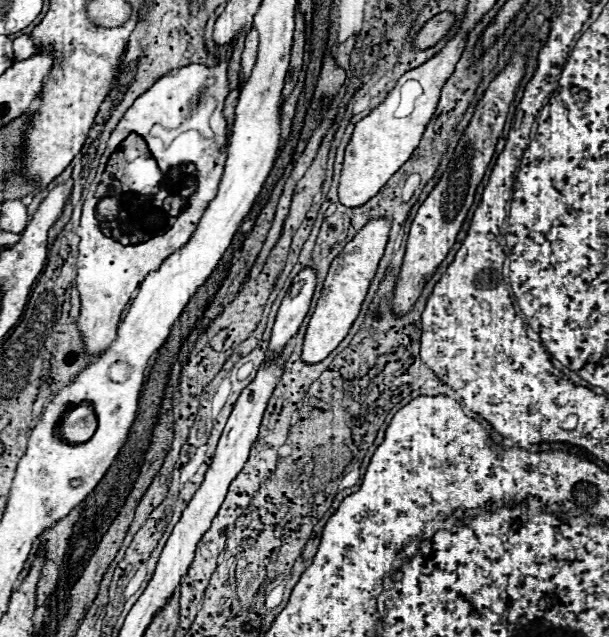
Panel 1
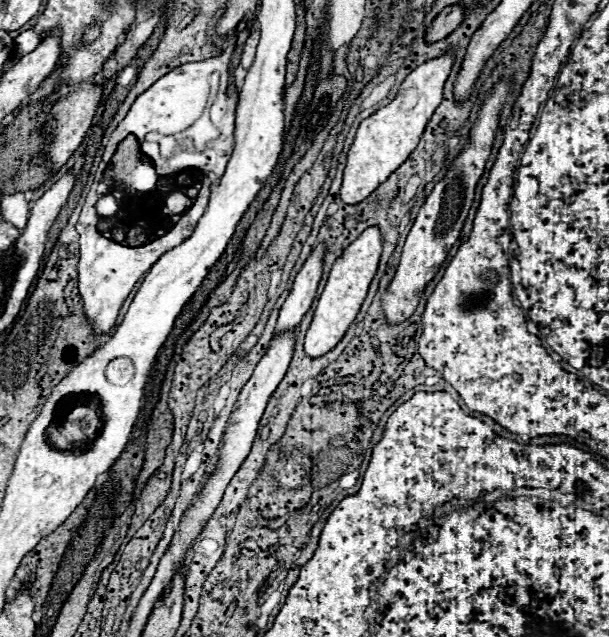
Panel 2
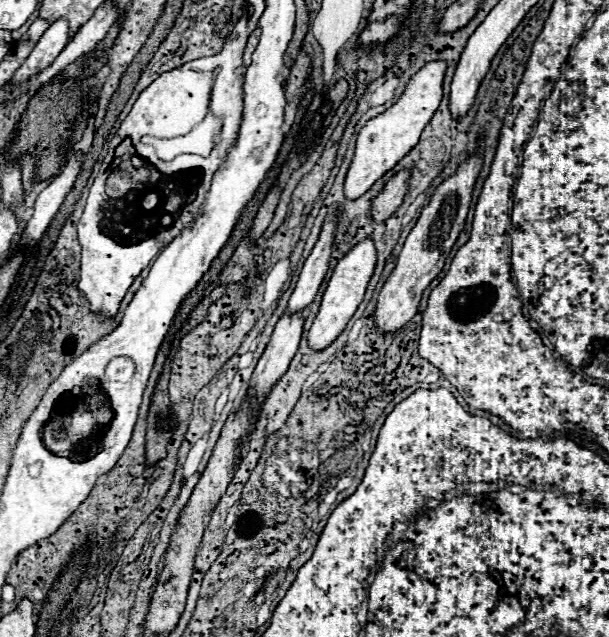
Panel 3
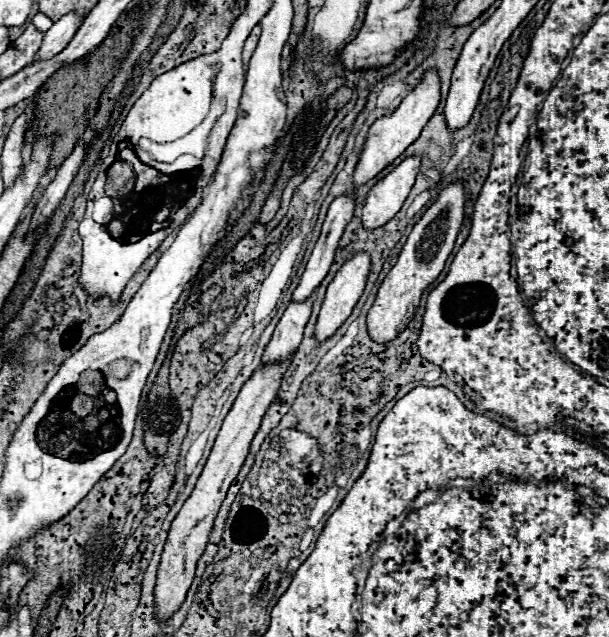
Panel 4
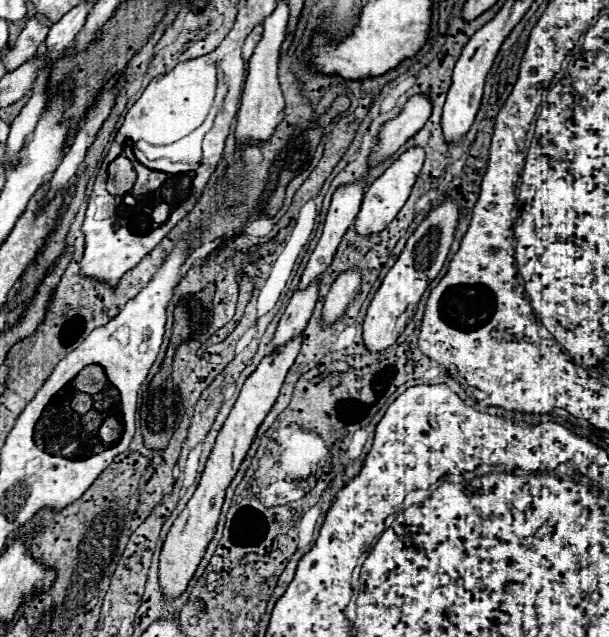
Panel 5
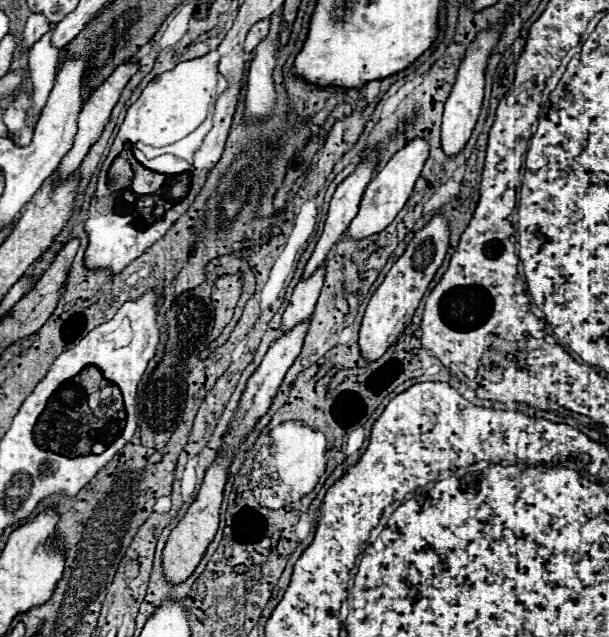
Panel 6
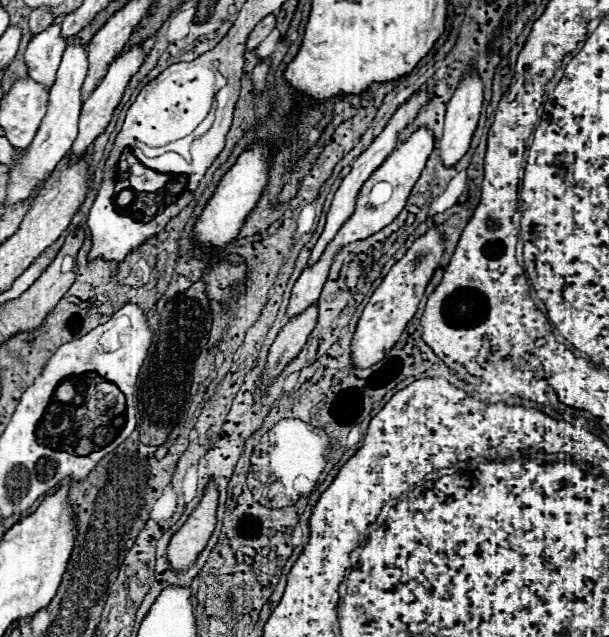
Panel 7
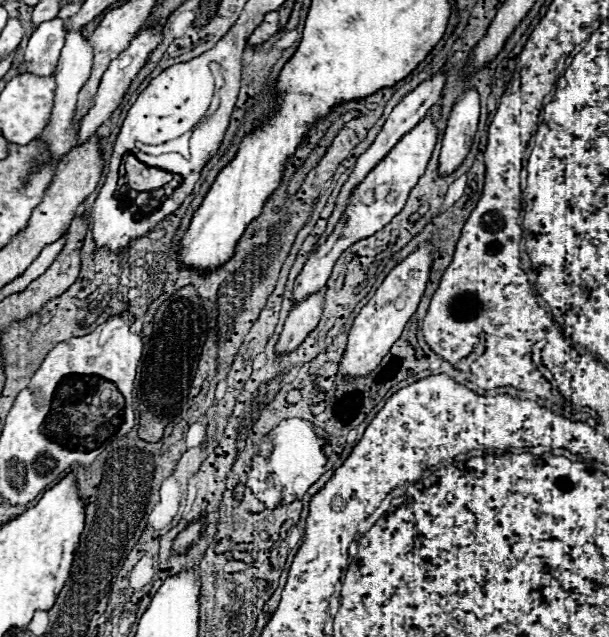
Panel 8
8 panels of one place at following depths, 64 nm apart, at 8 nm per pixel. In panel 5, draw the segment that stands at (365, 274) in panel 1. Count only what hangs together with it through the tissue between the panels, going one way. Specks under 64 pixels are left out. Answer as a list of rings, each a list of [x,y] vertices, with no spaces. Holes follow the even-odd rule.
[[[348,270],[344,274],[340,274],[340,278],[332,284],[328,296],[326,296],[326,304],[324,304],[324,324],[332,324],[336,322],[346,306],[354,300],[354,294],[360,288],[360,272],[358,270]]]

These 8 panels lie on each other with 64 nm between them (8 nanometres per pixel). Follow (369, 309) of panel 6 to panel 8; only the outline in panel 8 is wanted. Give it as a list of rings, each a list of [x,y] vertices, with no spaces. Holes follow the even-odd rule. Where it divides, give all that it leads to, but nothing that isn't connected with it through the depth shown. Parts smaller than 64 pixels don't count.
[[[422,244],[418,250],[414,250],[404,262],[400,262],[380,284],[376,294],[370,298],[370,302],[360,310],[360,314],[354,318],[354,324],[348,334],[348,344],[344,350],[344,356],[338,366],[338,376],[342,378],[360,378],[368,376],[372,370],[378,368],[382,358],[390,352],[392,344],[400,338],[406,322],[416,312],[418,302],[424,294],[430,266],[432,266],[432,244]]]

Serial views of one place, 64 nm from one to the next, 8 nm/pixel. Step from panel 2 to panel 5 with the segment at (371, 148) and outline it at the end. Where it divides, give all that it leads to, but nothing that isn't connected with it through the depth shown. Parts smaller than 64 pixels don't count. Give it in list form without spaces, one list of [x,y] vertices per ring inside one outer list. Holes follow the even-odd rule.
[[[412,96],[402,114],[396,116],[394,120],[386,122],[380,128],[378,144],[374,148],[374,154],[368,158],[368,168],[378,166],[384,156],[394,154],[402,144],[406,144],[418,130],[422,130],[424,122],[430,118],[432,104],[426,96]]]

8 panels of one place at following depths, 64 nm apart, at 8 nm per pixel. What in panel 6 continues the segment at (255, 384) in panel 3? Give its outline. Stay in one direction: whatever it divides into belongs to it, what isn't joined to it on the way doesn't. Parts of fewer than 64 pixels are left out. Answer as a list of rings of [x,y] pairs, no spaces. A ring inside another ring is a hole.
[[[320,266],[312,276],[302,278],[296,284],[296,288],[292,292],[292,300],[290,300],[290,304],[282,316],[282,332],[290,330],[298,322],[310,318],[322,286],[324,286],[324,266]]]

